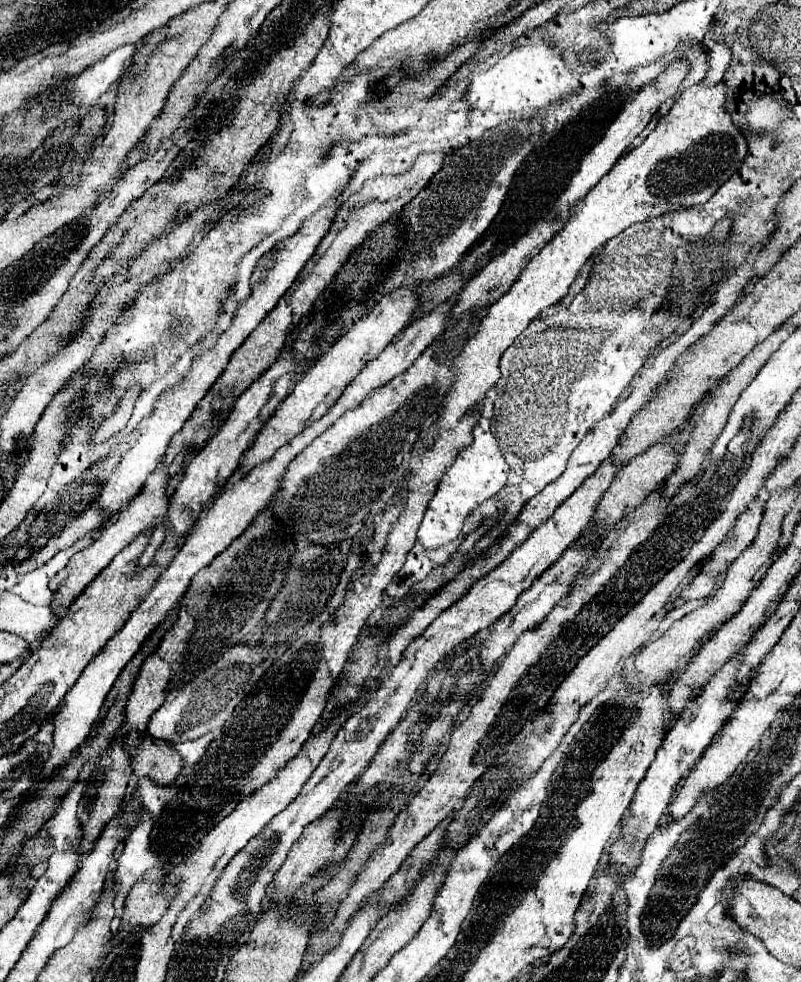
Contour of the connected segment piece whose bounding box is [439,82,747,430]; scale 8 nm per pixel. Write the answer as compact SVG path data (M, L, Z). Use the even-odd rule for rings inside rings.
M717 82L715 86L693 84L683 90L669 114L659 118L657 128L645 142L619 158L611 172L605 174L577 204L571 220L527 264L509 292L489 308L487 316L479 322L477 334L469 338L463 352L453 362L457 380L439 410L439 430L451 430L467 410L479 406L501 376L499 358L503 352L531 324L531 320L543 312L543 308L547 310L567 294L577 272L599 248L631 224L707 202L719 186L741 168L747 156L747 140L731 122L731 114L725 108L725 92L727 88L723 82Z

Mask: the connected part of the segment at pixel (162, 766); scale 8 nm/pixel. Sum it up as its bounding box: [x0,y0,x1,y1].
[125,732,183,786]

